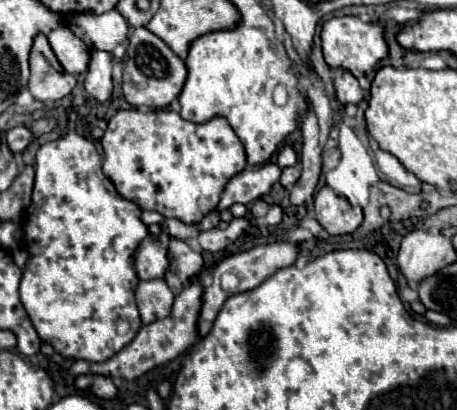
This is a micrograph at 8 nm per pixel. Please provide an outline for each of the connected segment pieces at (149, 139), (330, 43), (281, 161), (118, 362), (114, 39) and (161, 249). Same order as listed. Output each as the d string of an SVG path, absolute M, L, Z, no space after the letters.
M138 109L118 111L110 121L102 137L104 149L104 173L114 183L118 193L142 209L152 209L164 217L176 217L184 223L196 223L208 215L220 201L226 183L246 169L246 151L232 127L224 117L214 117L208 123L194 125L184 121L176 111L160 109L142 113Z
M334 17L322 27L322 53L330 67L342 67L354 77L370 75L380 59L388 55L388 45L382 37L382 27L364 23L358 17Z
M284 145L278 152L277 165L280 165L282 169L290 167L296 163L296 151L292 145Z
M190 283L188 287L184 287L184 291L180 295L176 295L174 299L174 307L172 313L164 319L158 319L150 325L144 325L138 335L134 337L132 343L128 343L122 351L118 351L112 359L104 361L104 363L90 363L90 361L74 361L72 367L68 369L70 375L108 375L108 377L124 377L128 381L132 379L140 379L142 375L146 375L150 369L164 365L172 359L176 359L182 351L186 351L194 339L198 337L196 333L196 319L198 319L198 311L200 311L200 303L202 303L202 287L196 283Z
M118 11L94 15L76 13L68 15L64 23L76 37L80 37L90 49L114 53L114 49L126 41L128 25Z
M148 235L134 255L134 265L140 279L162 279L170 269L168 247L158 237Z

